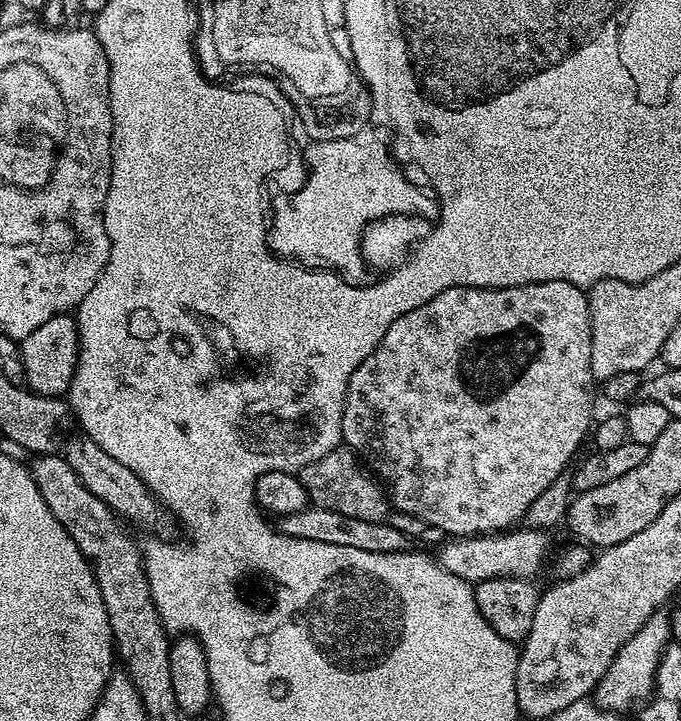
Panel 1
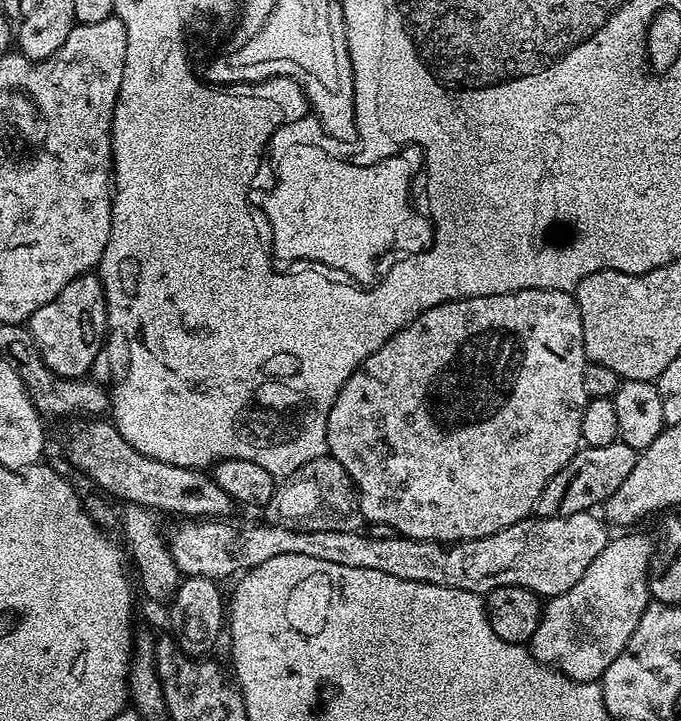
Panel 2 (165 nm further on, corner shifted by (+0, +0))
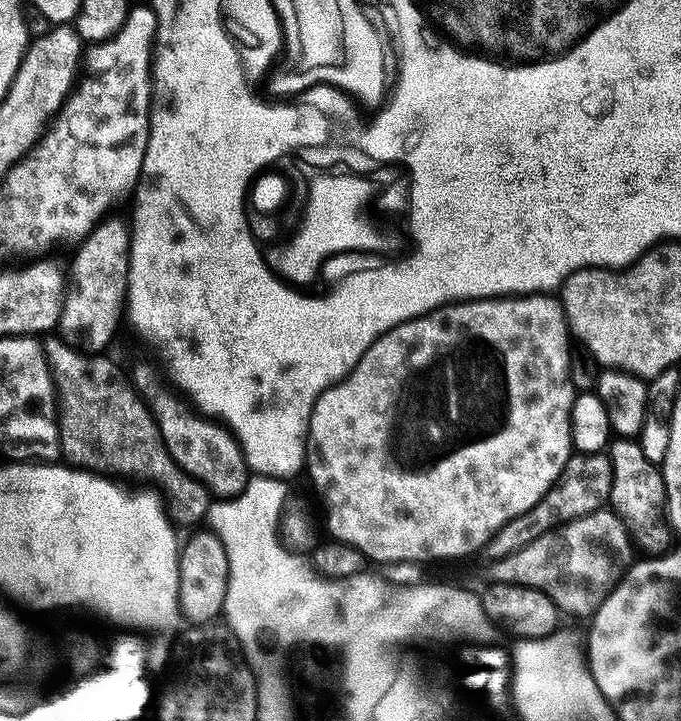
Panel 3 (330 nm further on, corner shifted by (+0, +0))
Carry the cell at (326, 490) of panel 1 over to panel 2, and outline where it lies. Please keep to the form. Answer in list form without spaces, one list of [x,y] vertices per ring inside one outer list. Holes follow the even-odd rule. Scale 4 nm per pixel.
[[[325,454],[306,462],[287,477],[285,484],[277,487],[272,500],[266,506],[267,523],[278,528],[293,528],[299,532],[310,530],[342,530],[358,532],[366,521],[360,509],[360,496],[350,474],[331,454]]]

